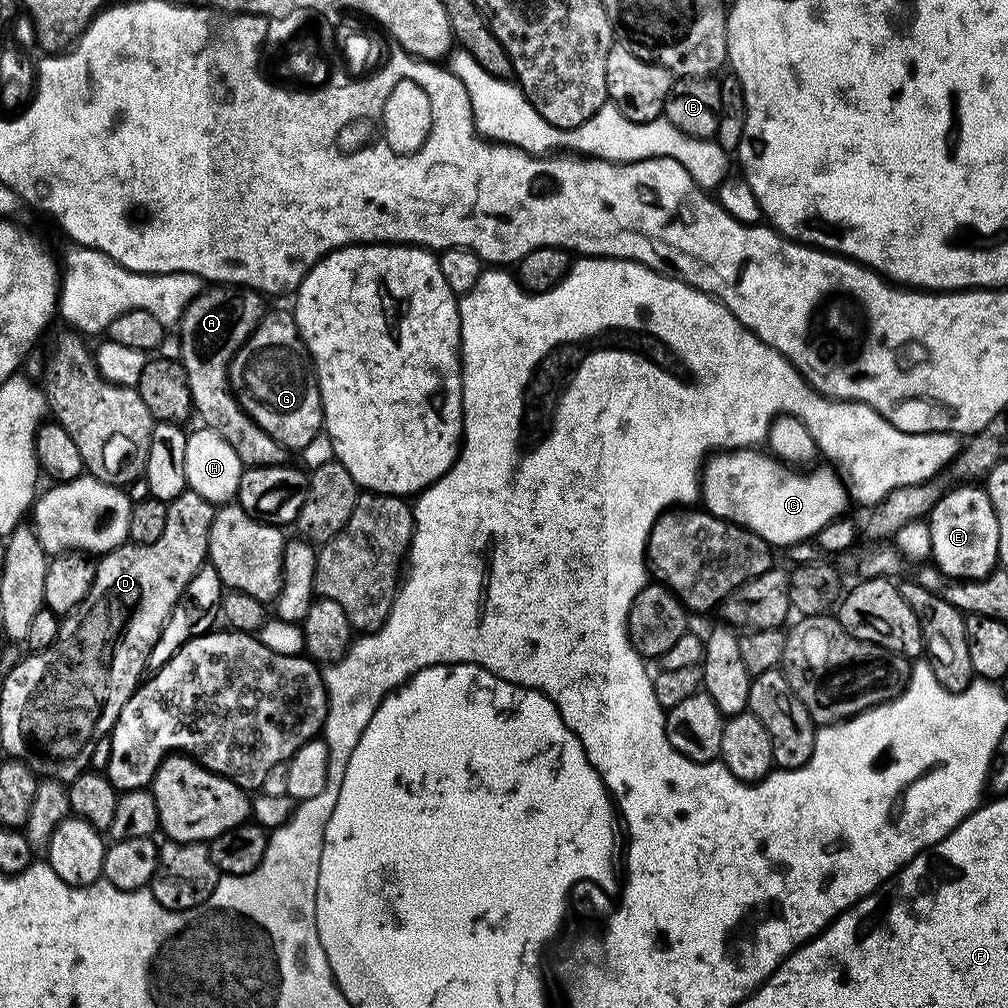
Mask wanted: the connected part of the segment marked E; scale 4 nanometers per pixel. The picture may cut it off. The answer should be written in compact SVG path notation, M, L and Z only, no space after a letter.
M972 482L943 493L926 519L932 543L931 559L935 567L954 580L984 580L997 567L998 518L987 491Z

